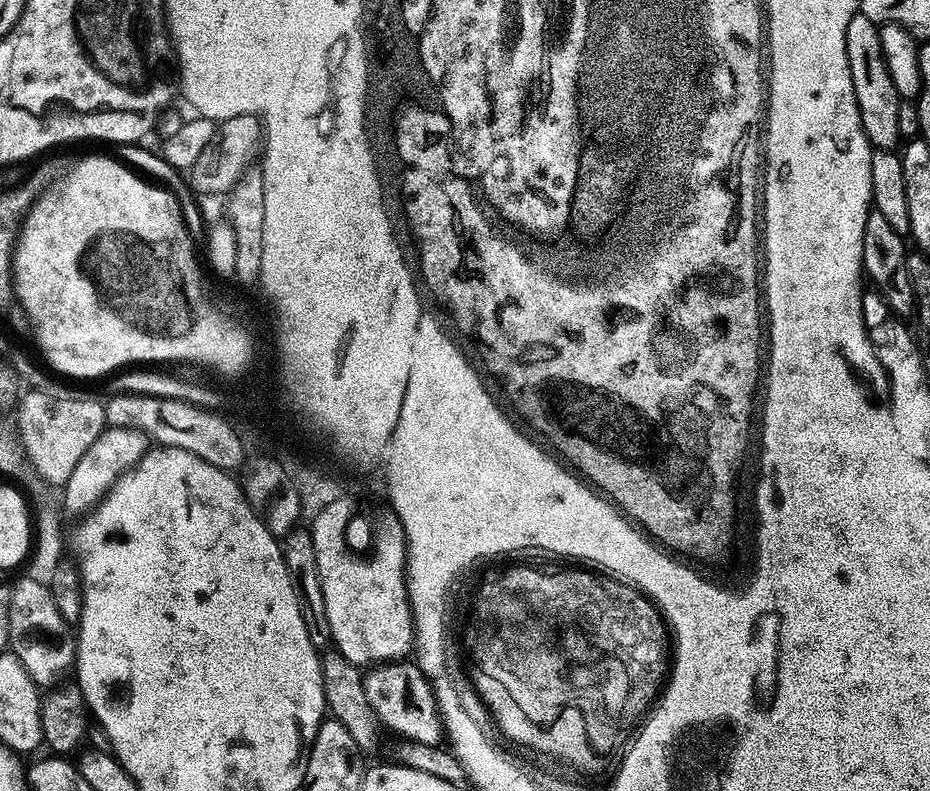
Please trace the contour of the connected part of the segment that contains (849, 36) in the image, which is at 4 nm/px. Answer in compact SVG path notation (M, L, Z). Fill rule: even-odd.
M856 15L846 26L846 54L850 62L850 78L854 82L854 94L860 111L860 121L873 149L895 149L900 140L900 105L902 99L895 89L890 70L884 61L880 29L870 18Z

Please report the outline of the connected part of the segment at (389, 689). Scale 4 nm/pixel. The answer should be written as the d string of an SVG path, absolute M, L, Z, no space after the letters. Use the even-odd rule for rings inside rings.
M384 662L365 671L366 698L385 729L393 728L405 741L439 745L442 740L442 712L433 685L419 664L408 663Z

